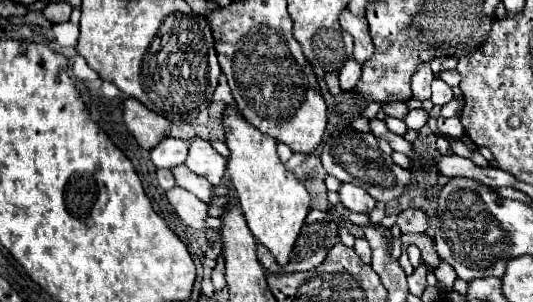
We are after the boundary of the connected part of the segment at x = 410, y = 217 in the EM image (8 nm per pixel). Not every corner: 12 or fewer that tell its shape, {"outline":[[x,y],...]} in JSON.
{"outline":[[406,209],[398,217],[402,233],[426,233],[428,215]]}

